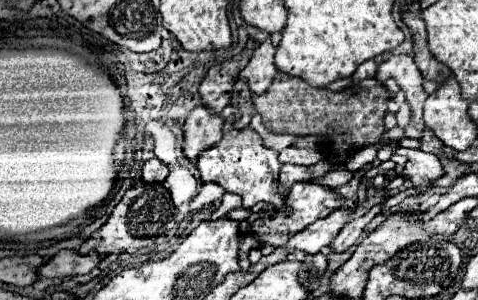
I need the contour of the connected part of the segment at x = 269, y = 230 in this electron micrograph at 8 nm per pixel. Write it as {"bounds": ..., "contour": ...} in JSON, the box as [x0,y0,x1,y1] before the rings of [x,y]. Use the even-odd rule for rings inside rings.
{"bounds":[252,182,344,247],"contour":[[[296,182],[286,198],[284,210],[269,214],[266,210],[262,210],[260,218],[256,218],[252,222],[252,234],[260,244],[274,244],[278,247],[278,242],[286,242],[284,234],[296,234],[302,228],[306,228],[308,224],[312,224],[318,218],[326,218],[330,216],[334,210],[338,210],[344,204],[344,200],[340,196],[336,196],[332,190],[328,190],[326,186],[320,186],[316,182]]]}

